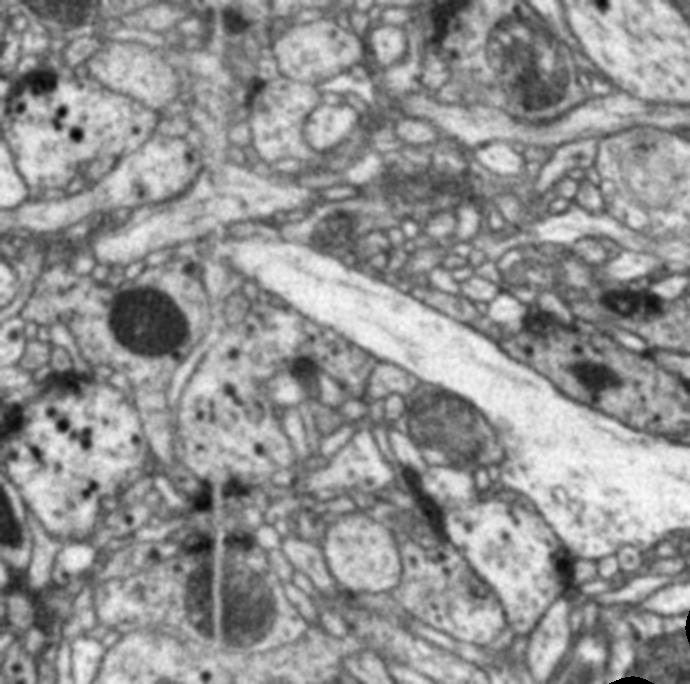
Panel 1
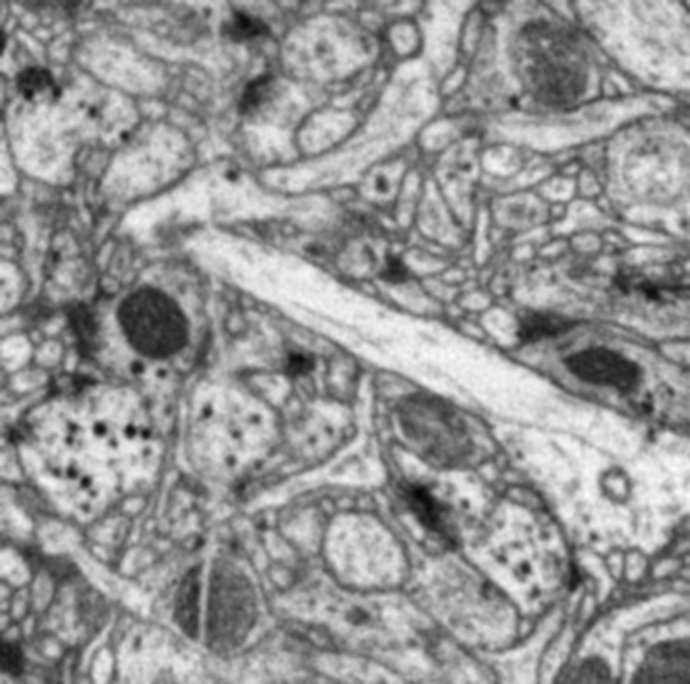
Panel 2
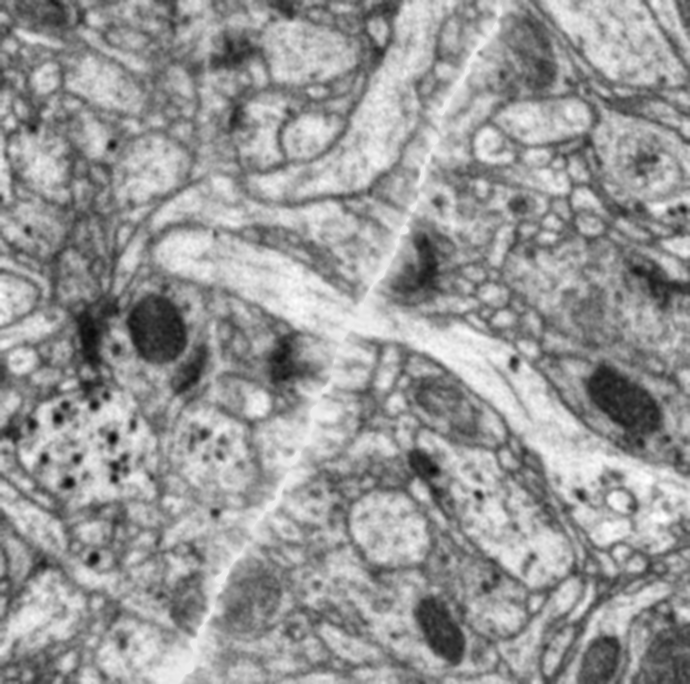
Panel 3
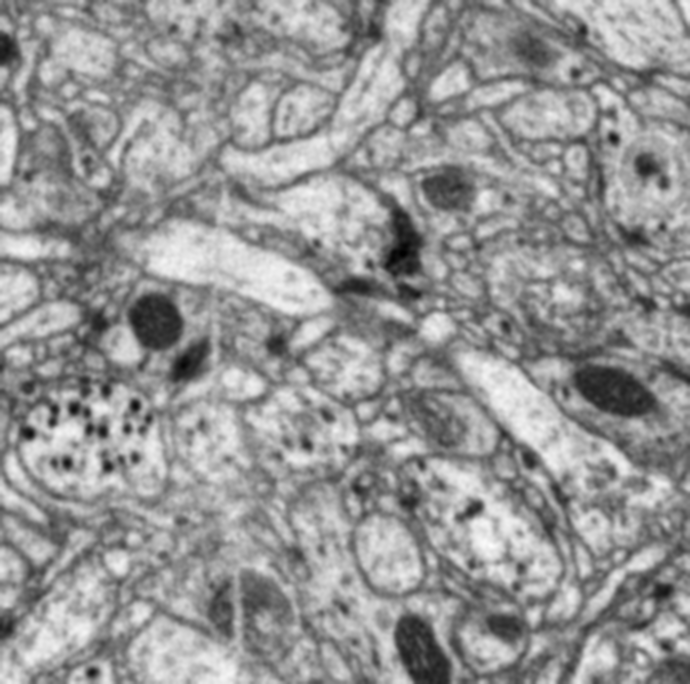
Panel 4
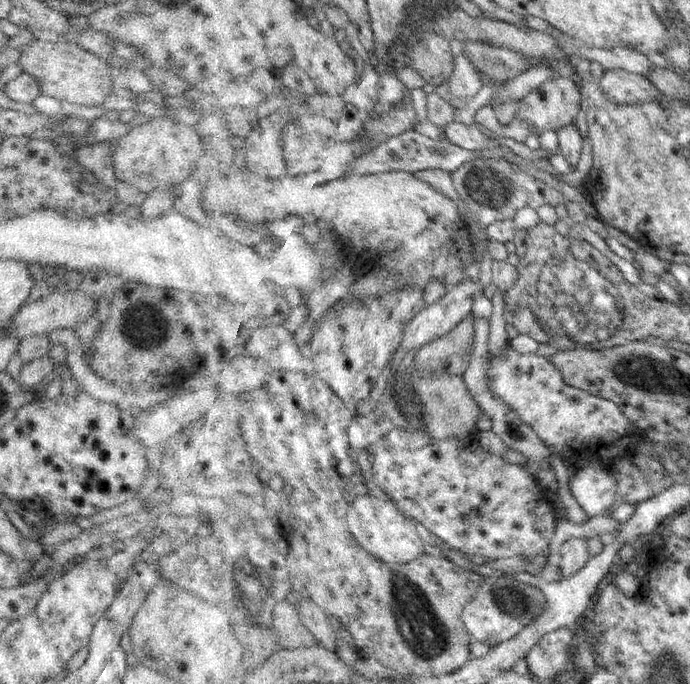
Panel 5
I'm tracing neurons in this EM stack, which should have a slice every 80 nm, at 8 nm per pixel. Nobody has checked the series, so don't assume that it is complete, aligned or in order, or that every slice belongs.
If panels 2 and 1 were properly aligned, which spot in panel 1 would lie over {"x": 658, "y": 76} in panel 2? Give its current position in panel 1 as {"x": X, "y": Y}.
{"x": 637, "y": 78}

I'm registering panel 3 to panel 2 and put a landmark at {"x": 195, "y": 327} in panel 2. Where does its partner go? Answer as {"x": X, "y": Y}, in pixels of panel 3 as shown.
{"x": 194, "y": 337}

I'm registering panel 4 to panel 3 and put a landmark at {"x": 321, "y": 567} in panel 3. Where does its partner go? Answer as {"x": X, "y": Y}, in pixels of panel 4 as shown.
{"x": 327, "y": 591}

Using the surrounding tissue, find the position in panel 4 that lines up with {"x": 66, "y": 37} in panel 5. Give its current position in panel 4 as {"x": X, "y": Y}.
{"x": 63, "y": 5}

